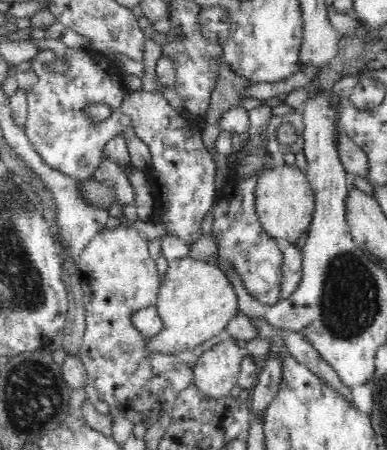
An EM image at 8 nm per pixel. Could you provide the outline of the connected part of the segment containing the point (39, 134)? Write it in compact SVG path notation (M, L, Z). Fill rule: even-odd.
M67 49L64 55L64 60L68 65L66 72L55 73L47 68L47 63L51 63L55 59L57 59L57 54L54 51L40 50L27 64L37 75L38 81L27 92L28 117L24 124L25 134L27 134L29 142L33 144L35 151L49 167L60 171L63 175L75 178L75 180L91 179L95 168L104 158L103 149L105 149L107 142L122 134L132 123L131 118L120 111L127 94L122 83L123 74L119 65L112 61L110 56L92 49ZM92 104L108 104L112 110L111 116L105 121L92 122L91 119L85 117L83 111L87 105Z

